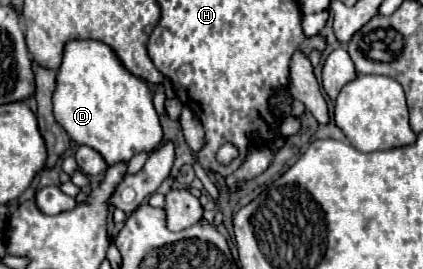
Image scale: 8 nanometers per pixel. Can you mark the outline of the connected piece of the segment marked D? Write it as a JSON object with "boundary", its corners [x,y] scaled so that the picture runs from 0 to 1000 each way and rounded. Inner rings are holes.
{"boundary":[[[175,149],[151,178],[151,223],[132,275],[137,320],[123,357],[128,439],[161,491],[180,535],[213,543],[241,572],[255,617],[279,602],[303,602],[326,565],[359,565],[383,535],[383,468],[378,439],[359,394],[359,342],[336,290],[312,283],[260,171],[227,149]]]}

